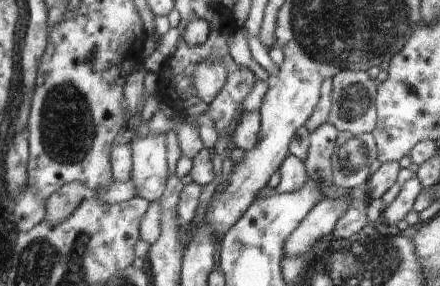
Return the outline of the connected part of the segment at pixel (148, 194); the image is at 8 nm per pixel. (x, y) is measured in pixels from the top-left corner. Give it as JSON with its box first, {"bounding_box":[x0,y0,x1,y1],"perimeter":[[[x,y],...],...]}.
{"bounding_box":[132,135,169,202],"perimeter":[[[164,135],[134,136],[132,149],[132,182],[140,198],[148,202],[160,200],[169,177],[168,147]]]}

